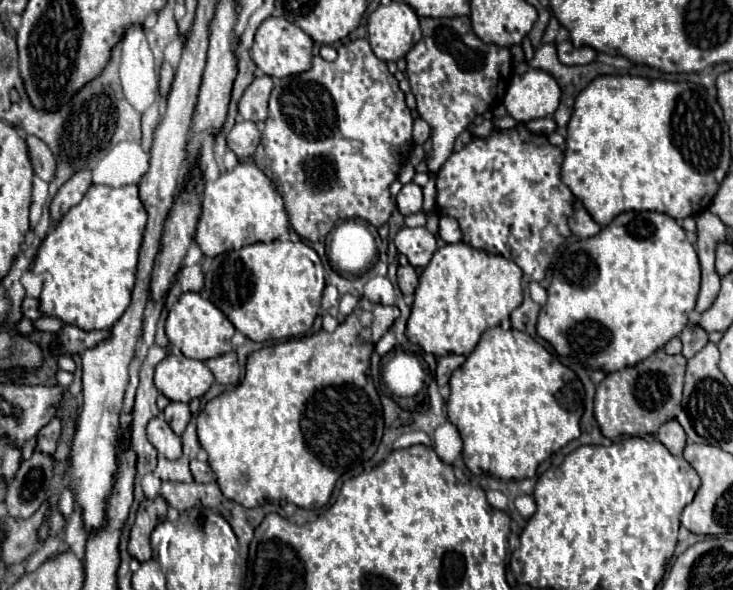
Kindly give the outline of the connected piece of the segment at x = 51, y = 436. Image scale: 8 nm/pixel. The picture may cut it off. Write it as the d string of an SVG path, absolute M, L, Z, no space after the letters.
M53 418L47 426L43 426L43 430L39 430L35 450L53 456L53 454L55 454L55 448L57 448L59 432L61 432L61 420L59 420L59 418Z

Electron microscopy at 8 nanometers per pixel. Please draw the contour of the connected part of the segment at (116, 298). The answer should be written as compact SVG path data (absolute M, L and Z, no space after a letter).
M93 184L39 248L31 272L43 276L41 312L83 330L111 328L131 302L145 222L147 212L135 184L121 188Z

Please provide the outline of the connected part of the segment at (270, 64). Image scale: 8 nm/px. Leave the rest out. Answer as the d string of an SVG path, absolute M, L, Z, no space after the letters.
M269 16L267 20L263 20L259 30L255 32L255 42L251 46L251 58L257 64L257 68L271 78L285 78L291 74L299 74L311 68L313 40L299 26L287 22L285 18Z

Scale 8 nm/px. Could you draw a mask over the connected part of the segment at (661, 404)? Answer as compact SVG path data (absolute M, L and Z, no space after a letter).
M657 350L635 366L607 374L595 394L595 420L603 436L611 440L619 436L649 436L655 434L663 422L677 418L677 412L681 410L685 368L687 362L681 354L669 356L663 350Z

